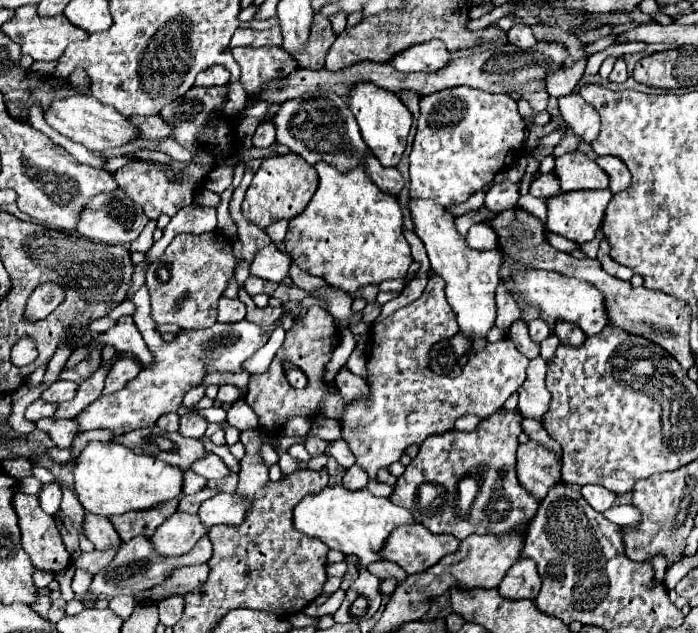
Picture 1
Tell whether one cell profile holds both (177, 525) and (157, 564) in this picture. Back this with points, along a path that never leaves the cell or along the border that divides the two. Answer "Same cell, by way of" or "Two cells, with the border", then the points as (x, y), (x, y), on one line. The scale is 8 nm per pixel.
Two cells, with the border (150, 538), (154, 550), (159, 555), (175, 558), (187, 555), (191, 549), (196, 547), (199, 539), (202, 539), (203, 535), (208, 534)

